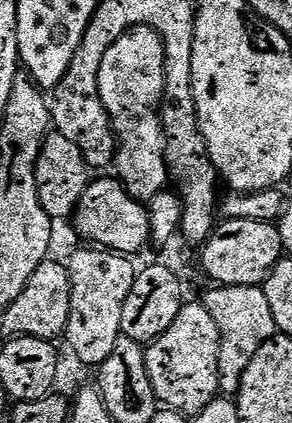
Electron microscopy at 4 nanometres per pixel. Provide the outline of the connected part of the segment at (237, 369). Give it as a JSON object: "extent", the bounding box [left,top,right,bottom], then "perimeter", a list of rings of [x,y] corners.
{"extent":[204,286,276,396],"perimeter":[[[261,286],[257,287],[220,287],[209,288],[211,291],[204,298],[204,305],[216,321],[218,330],[218,389],[223,396],[237,396],[244,369],[248,369],[248,361],[256,357],[256,349],[264,345],[276,333],[272,309]]]}

